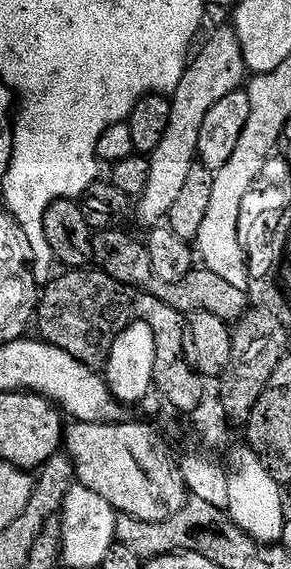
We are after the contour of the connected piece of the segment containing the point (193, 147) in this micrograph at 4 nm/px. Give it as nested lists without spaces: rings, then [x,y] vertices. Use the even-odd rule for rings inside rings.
[[[233,28],[218,29],[206,41],[206,46],[187,64],[184,75],[170,97],[172,119],[168,123],[168,131],[164,131],[164,139],[160,147],[149,154],[150,174],[148,187],[136,201],[136,217],[154,227],[161,219],[169,218],[172,202],[180,195],[188,179],[188,171],[198,161],[198,144],[200,143],[200,127],[204,127],[204,115],[224,99],[224,95],[232,95],[240,88],[248,77],[244,63],[244,51],[240,51],[238,37]],[[246,77],[246,78],[245,78]],[[242,80],[244,80],[242,82]]]

